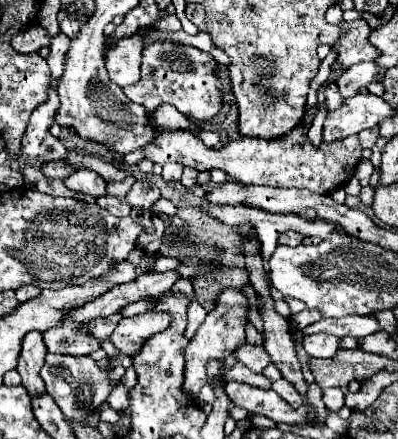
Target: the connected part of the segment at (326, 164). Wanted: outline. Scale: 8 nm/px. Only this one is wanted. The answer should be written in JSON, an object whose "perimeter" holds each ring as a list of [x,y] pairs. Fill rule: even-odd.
{"perimeter":[[[318,107],[306,109],[306,115],[298,127],[290,131],[290,135],[282,135],[278,139],[260,139],[260,137],[240,137],[236,141],[230,141],[222,149],[210,149],[202,143],[200,137],[196,137],[190,131],[182,129],[162,129],[158,135],[142,147],[144,157],[152,163],[166,165],[170,161],[176,161],[184,167],[194,167],[196,171],[210,171],[210,169],[222,169],[232,177],[234,181],[242,185],[270,185],[270,187],[304,187],[320,195],[328,195],[334,189],[344,187],[358,163],[362,161],[362,145],[358,135],[350,135],[332,143],[322,143],[320,147],[314,147],[308,137],[308,129],[312,127],[314,115],[318,113]]]}

